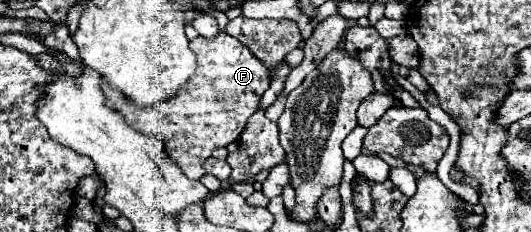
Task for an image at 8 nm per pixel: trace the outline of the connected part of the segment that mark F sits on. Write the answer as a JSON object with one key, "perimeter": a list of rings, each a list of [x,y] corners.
{"perimeter":[[[221,31],[215,39],[197,37],[189,43],[191,51],[197,55],[197,69],[189,77],[189,83],[165,103],[153,107],[133,107],[125,103],[117,91],[105,83],[105,95],[111,107],[121,109],[121,115],[129,127],[143,135],[159,137],[169,157],[175,165],[189,177],[201,179],[205,175],[203,161],[211,157],[215,147],[227,147],[237,141],[247,119],[259,109],[261,95],[269,89],[269,69],[235,37]]]}

